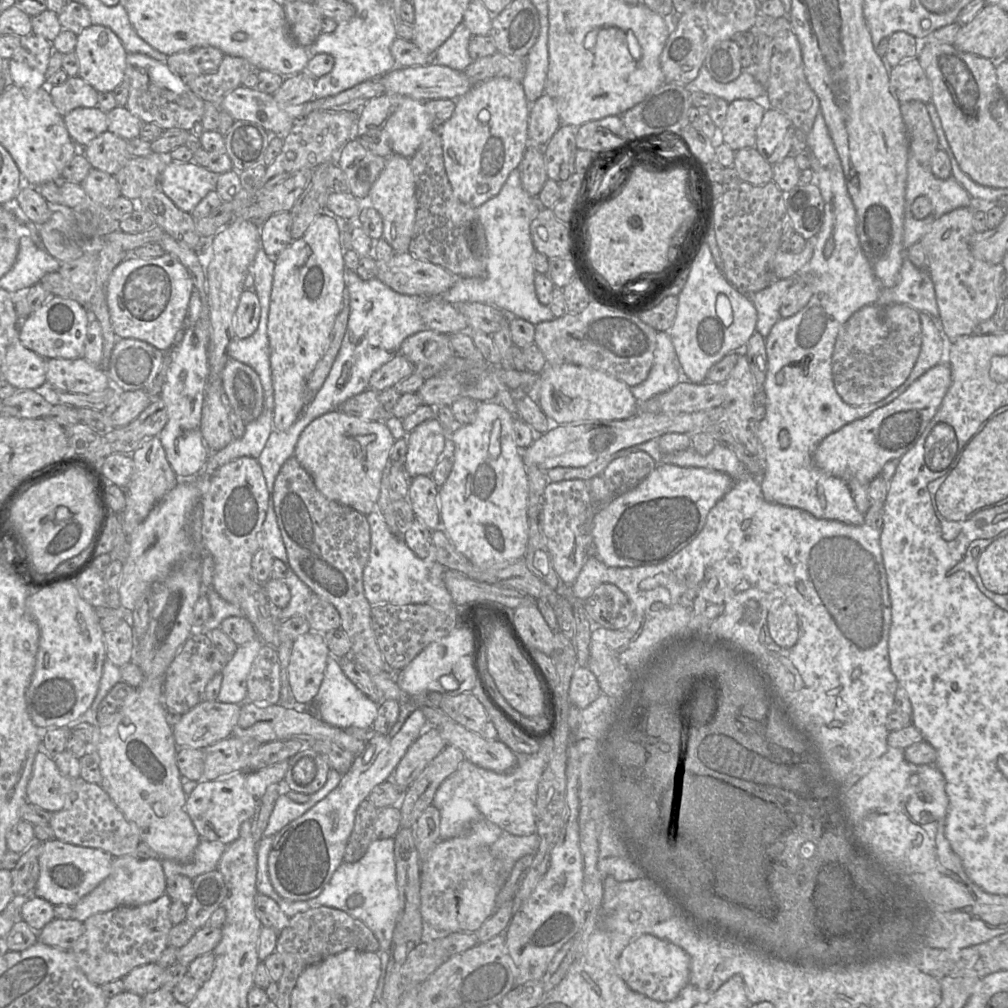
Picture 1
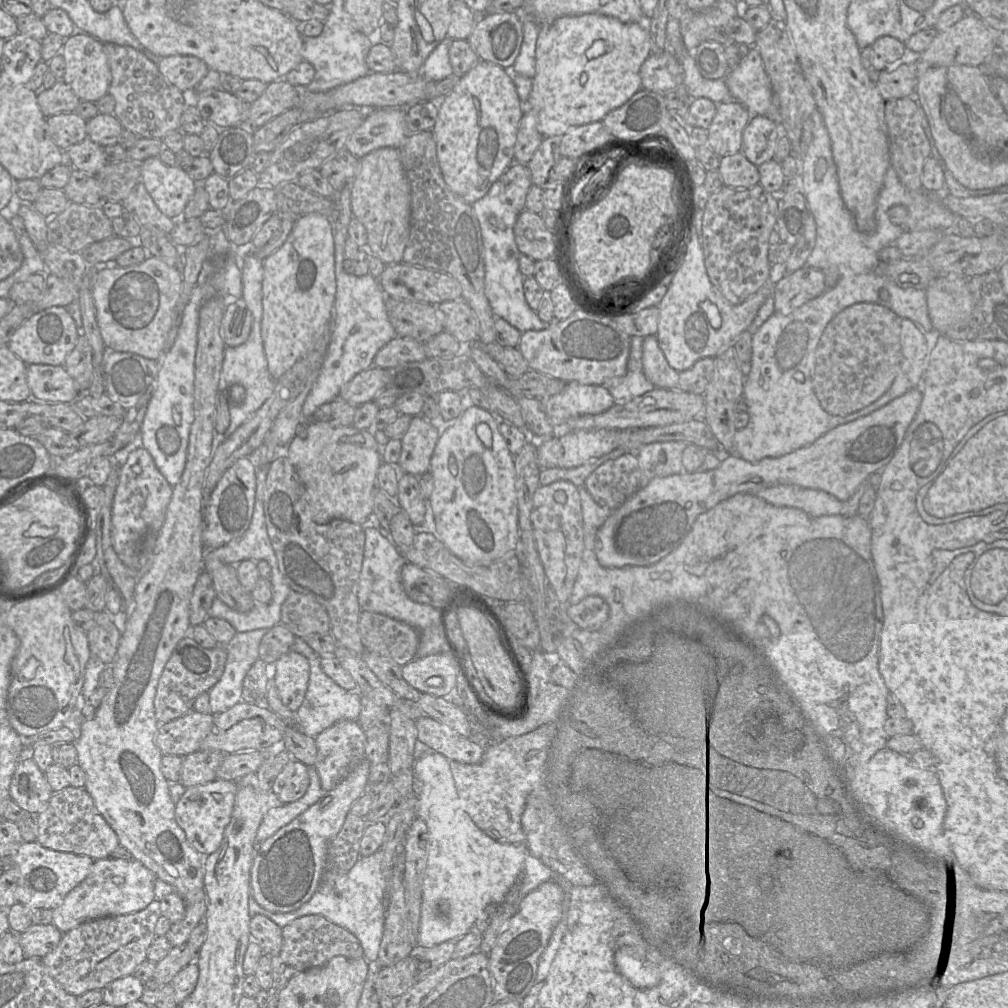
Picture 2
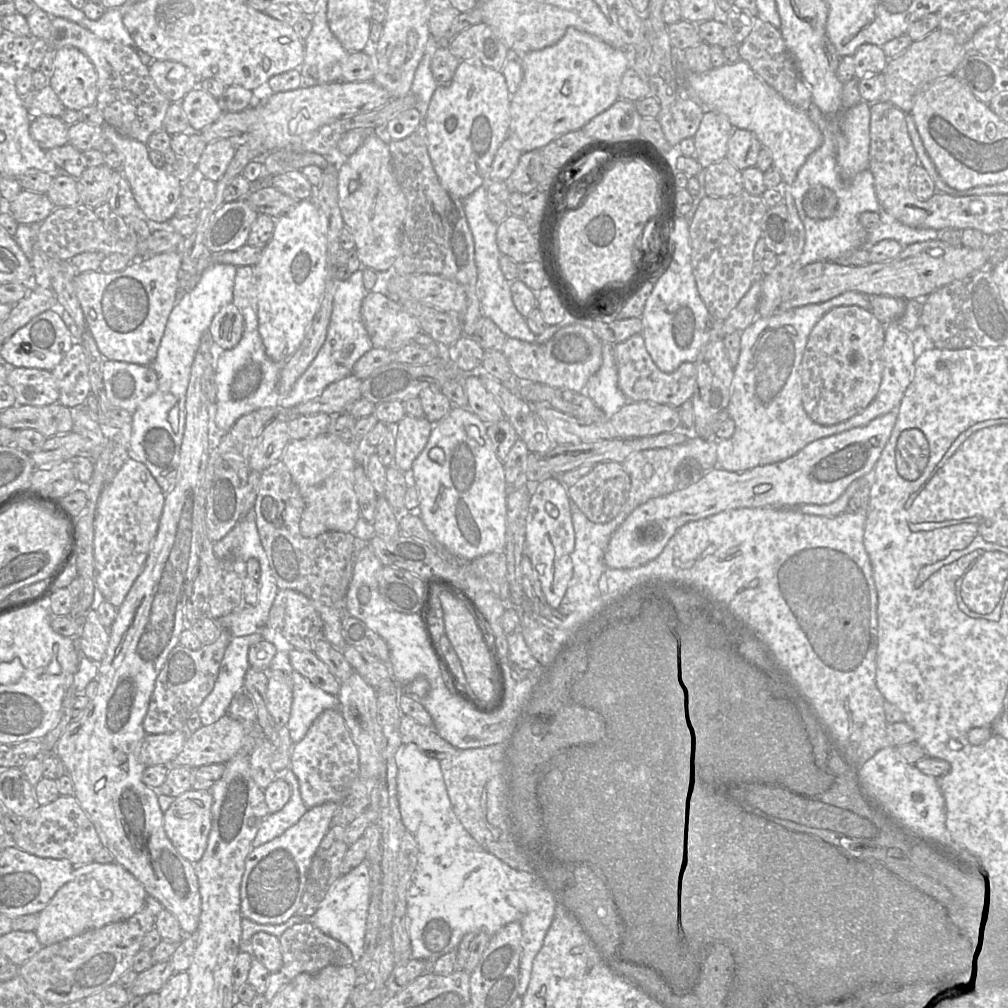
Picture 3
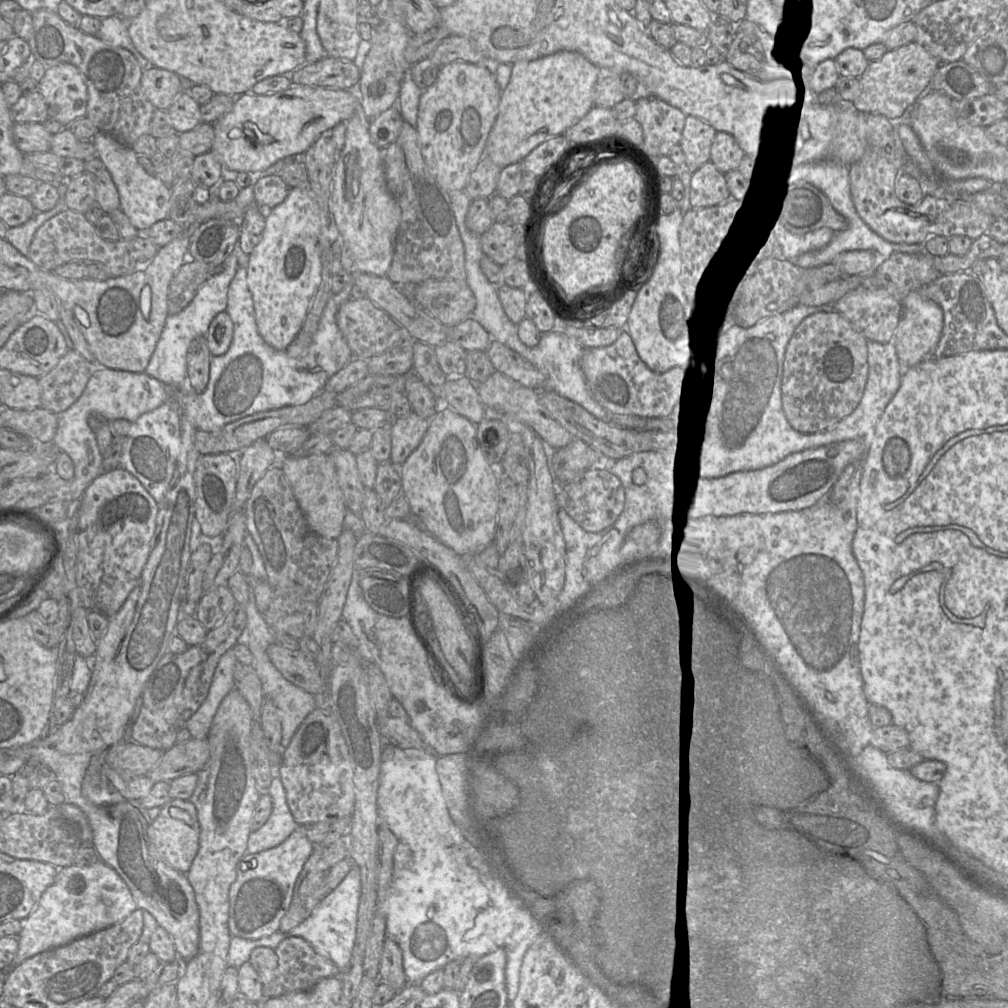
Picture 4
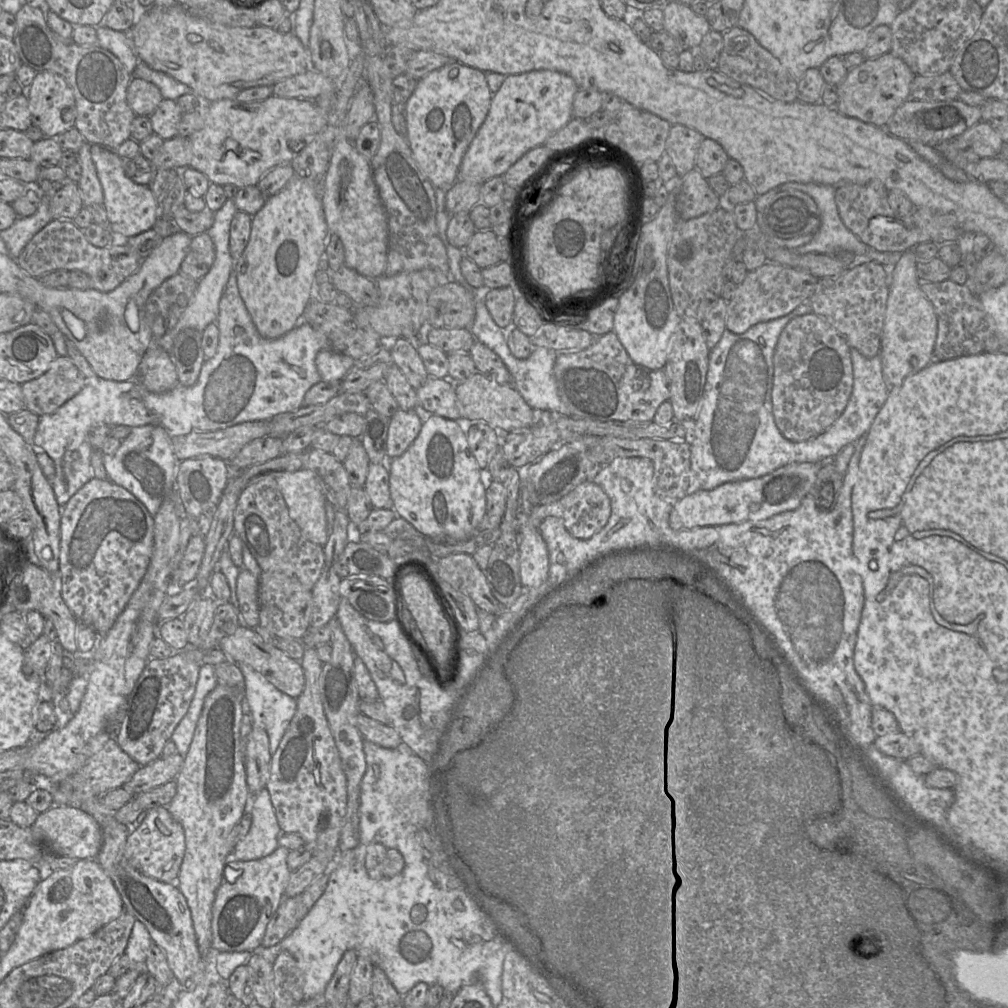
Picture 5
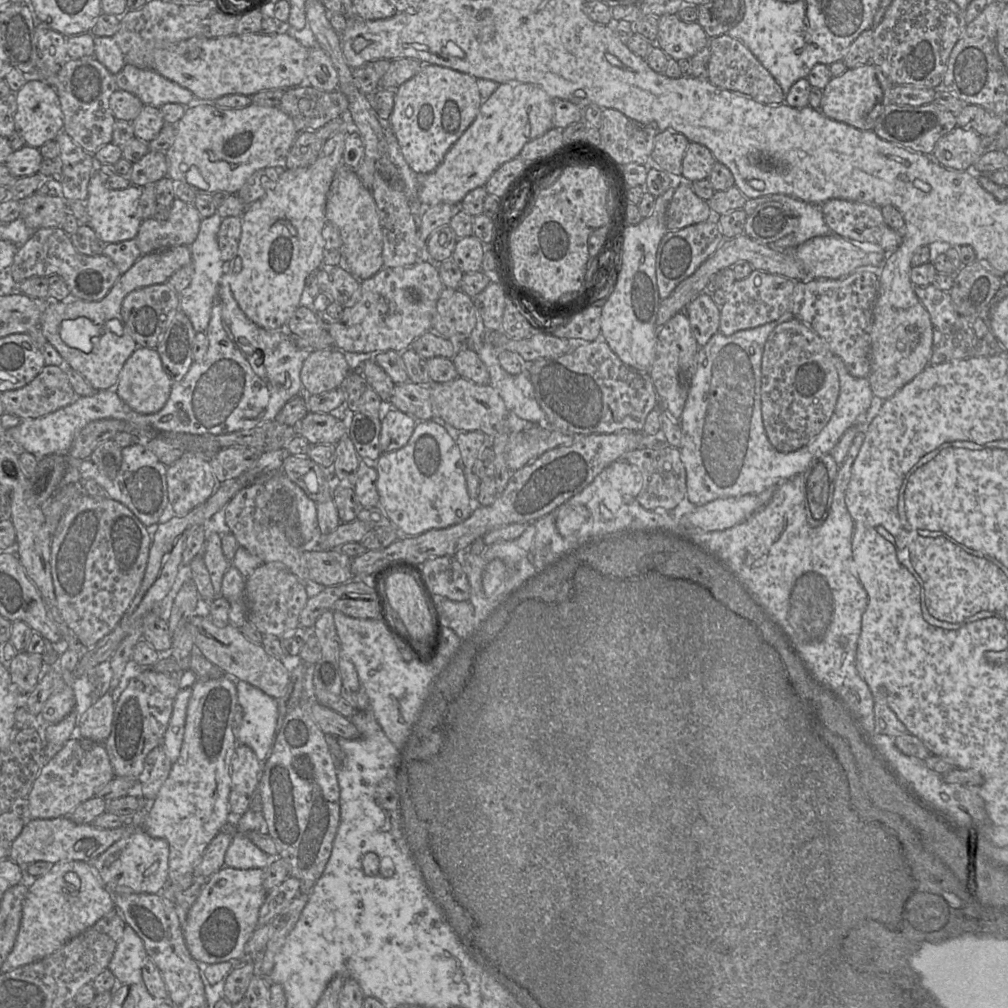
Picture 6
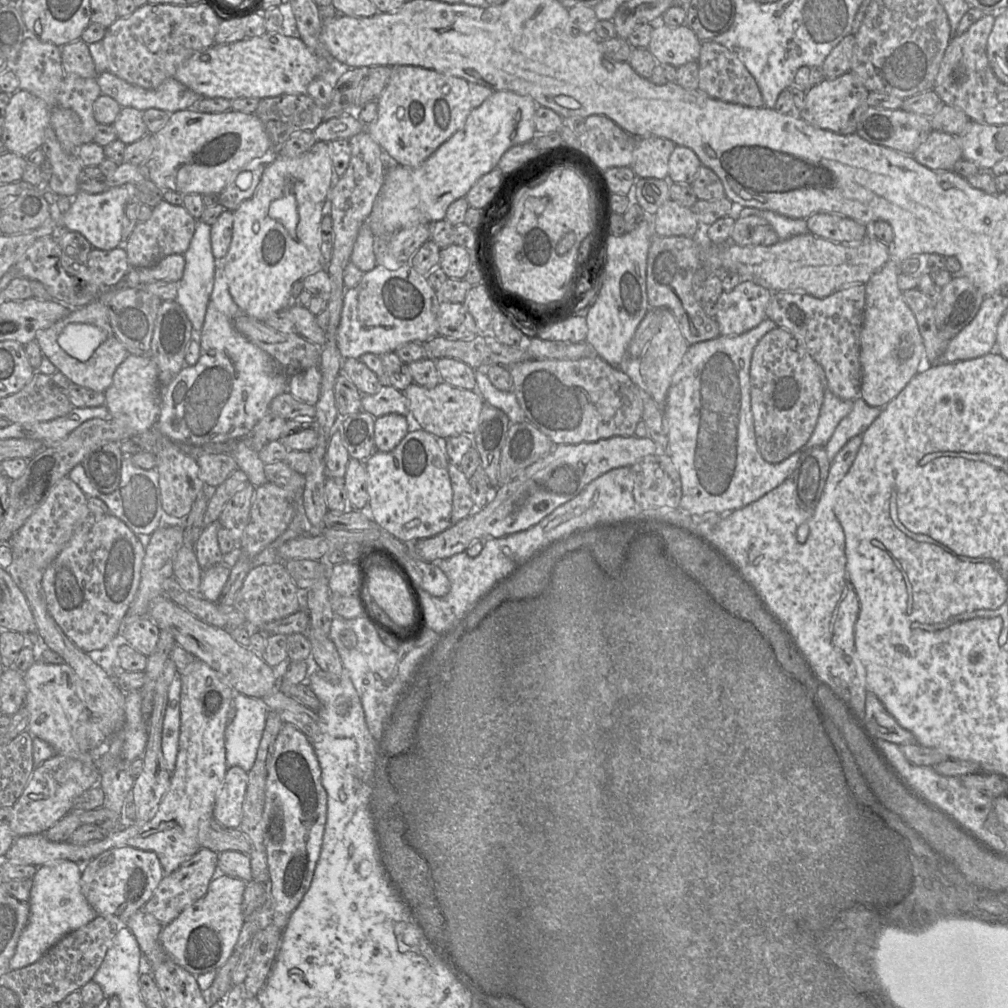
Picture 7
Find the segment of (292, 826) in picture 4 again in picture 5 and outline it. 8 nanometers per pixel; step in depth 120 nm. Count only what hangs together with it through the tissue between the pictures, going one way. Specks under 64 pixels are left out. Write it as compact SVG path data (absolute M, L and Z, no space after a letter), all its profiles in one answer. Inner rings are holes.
M266 788L255 794L250 813L251 826L230 855L230 861L251 861L264 858L278 847L279 827L270 794Z

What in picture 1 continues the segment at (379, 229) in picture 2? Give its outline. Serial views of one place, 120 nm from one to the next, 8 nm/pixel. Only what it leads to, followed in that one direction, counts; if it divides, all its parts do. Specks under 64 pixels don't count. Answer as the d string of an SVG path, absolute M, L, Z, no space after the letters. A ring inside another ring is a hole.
M402 155L385 157L384 169L370 188L368 195L360 199L361 210L364 207L375 208L382 217L382 238L393 248L395 253L409 252L409 245L414 232L417 198L415 179L409 159Z

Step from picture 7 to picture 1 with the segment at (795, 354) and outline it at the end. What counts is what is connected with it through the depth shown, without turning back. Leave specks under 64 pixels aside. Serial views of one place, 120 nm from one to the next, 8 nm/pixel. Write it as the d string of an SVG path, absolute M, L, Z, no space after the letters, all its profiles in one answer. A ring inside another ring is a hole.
M873 303L854 312L841 326L832 354L834 387L853 406L887 397L909 376L922 343L920 312L906 304Z

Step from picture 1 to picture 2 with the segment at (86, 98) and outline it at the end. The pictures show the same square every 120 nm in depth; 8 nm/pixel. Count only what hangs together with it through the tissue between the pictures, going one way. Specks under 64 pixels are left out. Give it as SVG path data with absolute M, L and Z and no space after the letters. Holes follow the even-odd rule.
M58 80L50 89L37 92L37 103L45 117L74 112L81 100L63 80Z

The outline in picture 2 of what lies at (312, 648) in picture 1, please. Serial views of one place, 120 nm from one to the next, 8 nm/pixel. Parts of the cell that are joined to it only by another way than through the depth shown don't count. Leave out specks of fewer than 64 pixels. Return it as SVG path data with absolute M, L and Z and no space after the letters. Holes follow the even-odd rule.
M289 650L275 663L275 685L284 706L296 712L308 687L310 665L300 653Z

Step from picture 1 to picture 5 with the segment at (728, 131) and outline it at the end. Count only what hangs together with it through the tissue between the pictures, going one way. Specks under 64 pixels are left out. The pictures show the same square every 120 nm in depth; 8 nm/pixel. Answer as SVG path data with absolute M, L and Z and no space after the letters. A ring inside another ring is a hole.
M672 125L669 136L665 143L665 154L669 155L675 165L677 175L682 178L695 169L696 155L705 137L697 130L681 125Z

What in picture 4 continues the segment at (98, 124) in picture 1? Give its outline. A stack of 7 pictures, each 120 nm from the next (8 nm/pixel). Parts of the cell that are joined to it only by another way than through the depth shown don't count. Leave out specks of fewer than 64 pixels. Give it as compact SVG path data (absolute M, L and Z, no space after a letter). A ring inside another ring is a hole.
M26 122L13 125L13 140L24 154L50 151L52 134L42 123Z

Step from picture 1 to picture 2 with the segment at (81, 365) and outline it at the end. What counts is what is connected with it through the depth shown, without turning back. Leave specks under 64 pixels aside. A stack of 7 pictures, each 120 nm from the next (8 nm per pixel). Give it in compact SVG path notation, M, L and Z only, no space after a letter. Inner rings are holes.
M27 365L26 380L35 402L73 403L83 394L63 365Z

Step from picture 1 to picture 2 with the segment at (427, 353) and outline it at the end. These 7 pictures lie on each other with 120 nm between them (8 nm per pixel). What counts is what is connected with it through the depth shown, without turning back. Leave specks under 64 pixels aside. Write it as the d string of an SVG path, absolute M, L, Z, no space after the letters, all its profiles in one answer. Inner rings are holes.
M396 337L384 345L375 355L372 367L387 369L403 363L427 359L423 342L411 337Z

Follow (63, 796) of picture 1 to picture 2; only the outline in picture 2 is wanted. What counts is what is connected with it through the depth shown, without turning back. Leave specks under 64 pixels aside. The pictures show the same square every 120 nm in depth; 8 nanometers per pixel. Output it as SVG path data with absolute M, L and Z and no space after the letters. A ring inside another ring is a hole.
M33 758L21 759L14 771L9 787L9 797L30 814L44 811L53 791Z

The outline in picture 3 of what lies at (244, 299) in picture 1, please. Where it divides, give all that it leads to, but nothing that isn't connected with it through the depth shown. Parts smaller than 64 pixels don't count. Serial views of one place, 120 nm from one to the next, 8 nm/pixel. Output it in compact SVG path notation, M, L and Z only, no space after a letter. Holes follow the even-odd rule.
M229 303L213 318L208 333L211 335L216 349L220 351L235 347L243 333L244 320L238 308Z

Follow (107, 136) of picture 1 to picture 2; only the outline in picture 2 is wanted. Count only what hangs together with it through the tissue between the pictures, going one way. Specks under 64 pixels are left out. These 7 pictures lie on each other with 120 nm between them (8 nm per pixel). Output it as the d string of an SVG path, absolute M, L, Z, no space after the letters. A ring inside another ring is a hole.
M87 138L63 151L66 162L69 163L73 170L96 175L108 164L104 148Z

